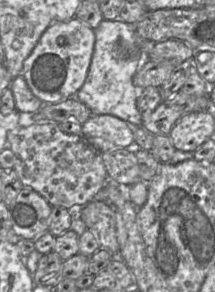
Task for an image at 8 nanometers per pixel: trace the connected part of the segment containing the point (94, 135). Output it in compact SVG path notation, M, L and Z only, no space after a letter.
M92 114L82 131L85 140L101 153L134 145L133 126L109 114Z

